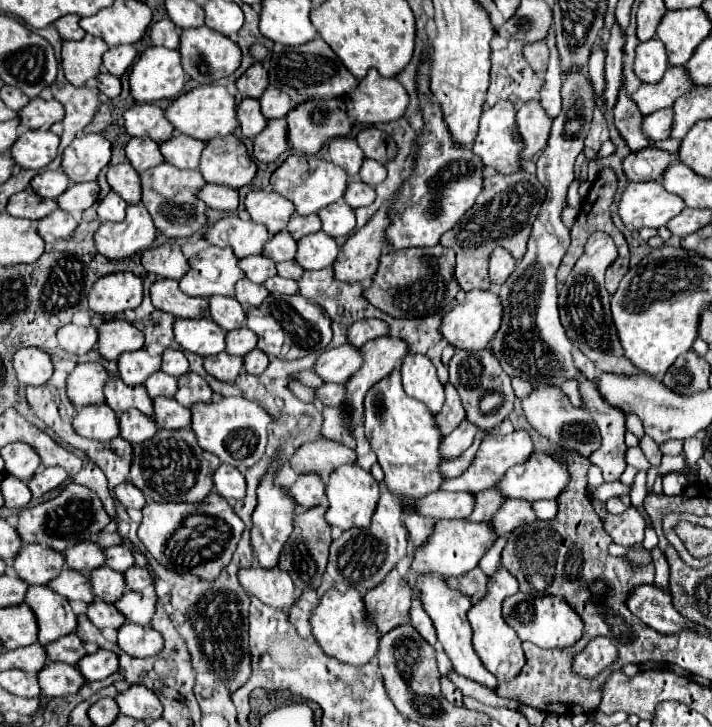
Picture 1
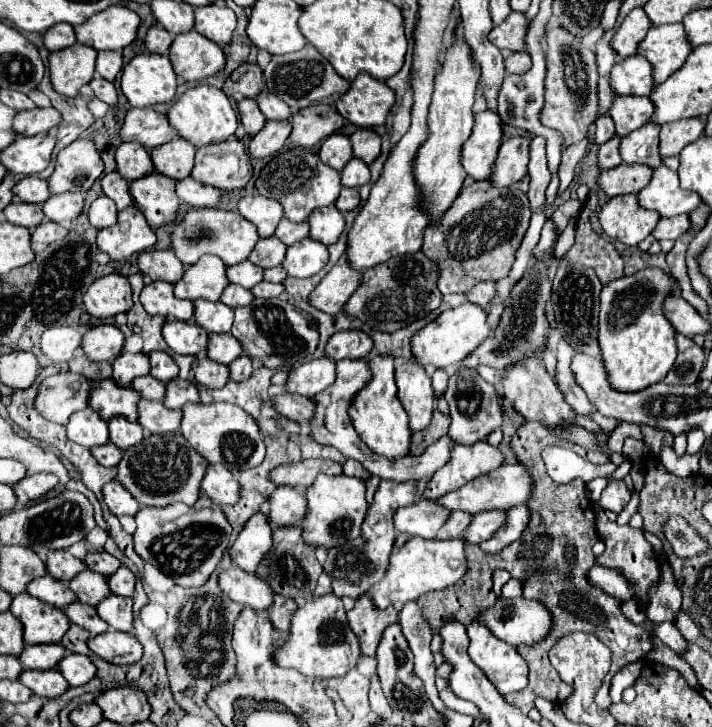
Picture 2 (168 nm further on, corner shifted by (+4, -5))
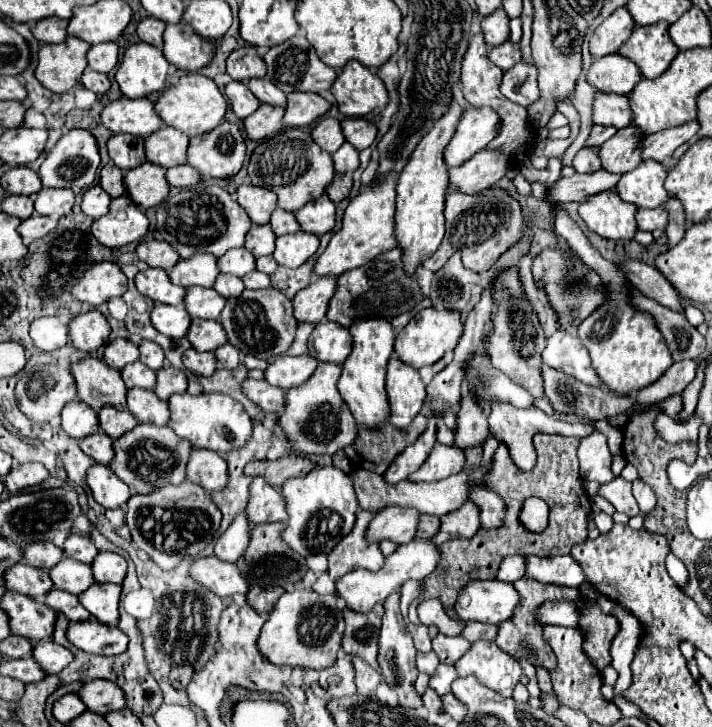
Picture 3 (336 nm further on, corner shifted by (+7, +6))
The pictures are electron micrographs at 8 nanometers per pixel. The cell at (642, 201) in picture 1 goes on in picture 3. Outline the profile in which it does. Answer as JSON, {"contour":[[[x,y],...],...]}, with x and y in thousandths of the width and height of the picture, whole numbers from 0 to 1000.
{"contour":[[[862,261],[829,270],[812,294],[823,314],[851,330],[888,330],[893,322],[893,283],[876,281]]]}

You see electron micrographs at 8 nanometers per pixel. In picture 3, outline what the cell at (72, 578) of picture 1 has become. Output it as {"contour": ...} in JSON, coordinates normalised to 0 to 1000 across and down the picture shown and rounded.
{"contour":[[[25,773],[6,787],[6,809],[39,823],[53,823],[65,820],[76,809],[76,803],[62,784],[45,781],[37,773]]]}

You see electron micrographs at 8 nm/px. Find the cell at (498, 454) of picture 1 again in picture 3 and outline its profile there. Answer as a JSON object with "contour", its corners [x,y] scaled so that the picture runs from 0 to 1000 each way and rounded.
{"contour":[[[612,611],[601,627],[601,633],[573,655],[579,663],[610,663],[618,657],[629,657],[635,652],[643,652],[652,641],[652,622],[646,622],[640,613],[624,613]]]}

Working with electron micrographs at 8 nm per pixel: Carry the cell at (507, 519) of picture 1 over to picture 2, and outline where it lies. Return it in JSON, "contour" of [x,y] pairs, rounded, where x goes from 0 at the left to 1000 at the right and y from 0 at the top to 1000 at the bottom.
{"contour":[[[704,700],[678,703],[678,706],[664,711],[662,725],[656,725],[650,739],[656,741],[656,747],[670,747],[673,750],[673,747],[690,741],[695,736],[695,730],[709,725],[709,719],[712,719],[712,703],[704,703]]]}

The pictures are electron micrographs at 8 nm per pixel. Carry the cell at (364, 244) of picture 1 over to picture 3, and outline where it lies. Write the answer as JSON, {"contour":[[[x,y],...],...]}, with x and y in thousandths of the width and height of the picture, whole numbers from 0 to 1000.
{"contour":[[[472,382],[444,385],[410,410],[413,437],[419,446],[424,443],[447,446],[455,440],[455,429],[461,426],[461,413],[466,410],[466,402],[472,396],[469,391],[472,391]]]}

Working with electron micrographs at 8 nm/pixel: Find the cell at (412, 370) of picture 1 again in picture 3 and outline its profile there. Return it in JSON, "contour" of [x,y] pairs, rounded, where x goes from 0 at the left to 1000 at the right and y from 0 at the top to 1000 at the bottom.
{"contour":[[[548,490],[542,512],[542,539],[548,556],[545,580],[553,589],[570,589],[587,572],[598,545],[598,531],[590,523],[587,509],[573,506],[562,495],[556,495],[556,490]]]}

